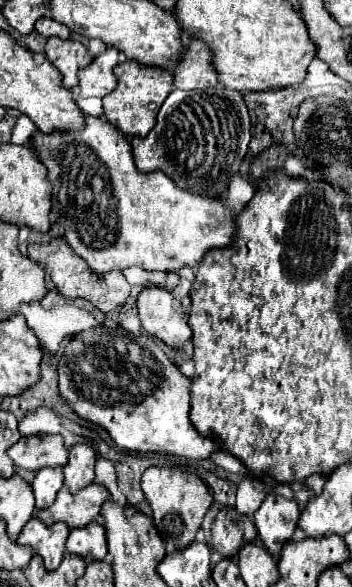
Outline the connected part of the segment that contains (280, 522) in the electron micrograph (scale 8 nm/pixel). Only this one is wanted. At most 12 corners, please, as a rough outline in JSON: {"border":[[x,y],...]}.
{"border":[[266,496],[254,514],[258,538],[270,556],[298,528],[294,500]]}

